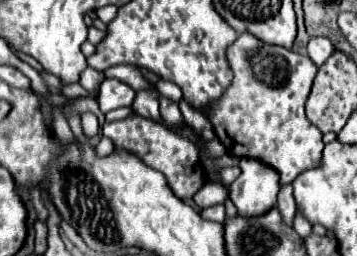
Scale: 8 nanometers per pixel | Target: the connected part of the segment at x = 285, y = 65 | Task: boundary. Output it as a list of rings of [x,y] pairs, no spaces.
[[[250,32],[240,34],[236,42],[228,46],[226,60],[234,72],[234,80],[226,88],[226,92],[220,96],[220,100],[210,104],[206,112],[202,112],[212,122],[218,140],[236,158],[258,158],[270,164],[280,174],[280,184],[290,184],[304,170],[318,168],[318,164],[322,162],[322,150],[324,150],[322,132],[304,114],[304,104],[308,100],[318,66],[308,56],[300,56],[282,46],[266,44],[256,36],[252,36]]]

